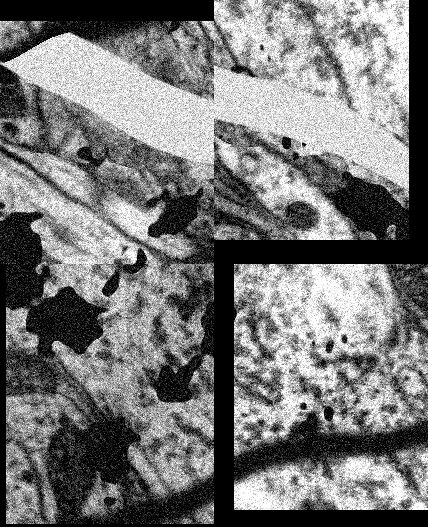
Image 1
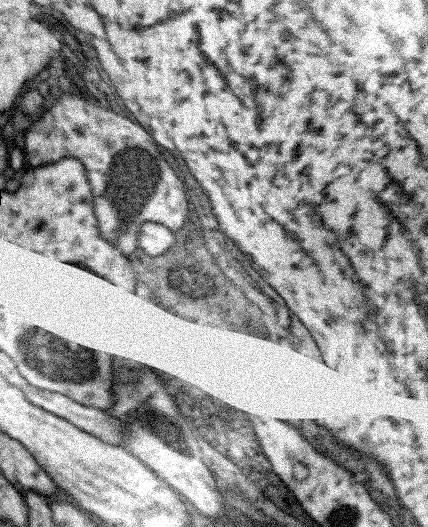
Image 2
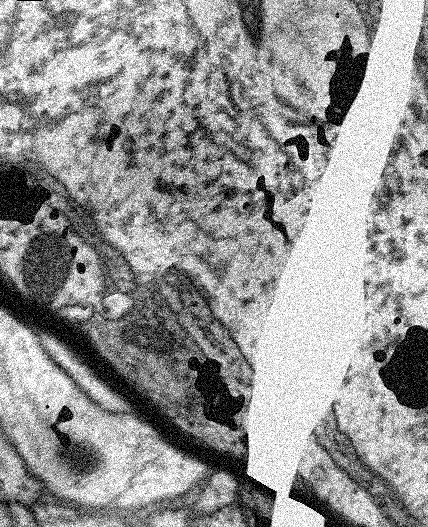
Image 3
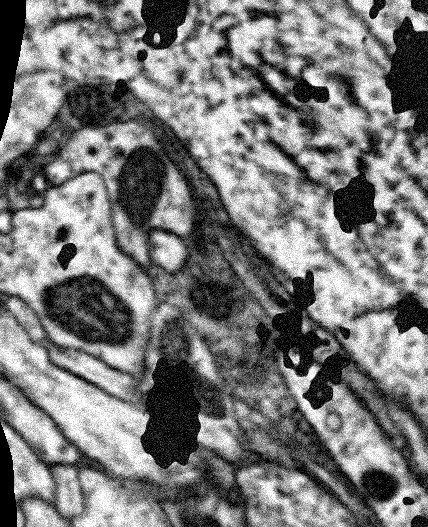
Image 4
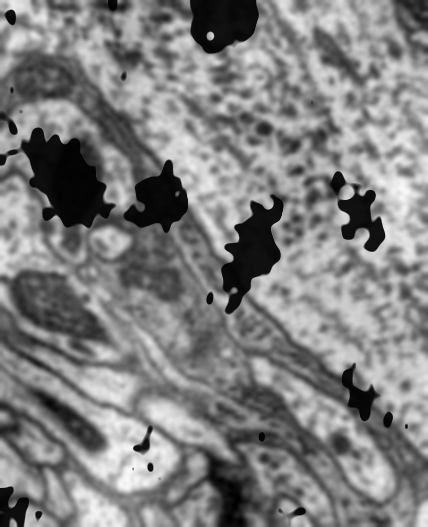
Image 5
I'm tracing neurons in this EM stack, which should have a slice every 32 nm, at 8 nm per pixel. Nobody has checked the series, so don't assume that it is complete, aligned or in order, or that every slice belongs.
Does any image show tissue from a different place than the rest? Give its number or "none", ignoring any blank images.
none

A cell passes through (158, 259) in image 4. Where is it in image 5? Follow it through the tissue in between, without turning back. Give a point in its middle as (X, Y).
(110, 241)

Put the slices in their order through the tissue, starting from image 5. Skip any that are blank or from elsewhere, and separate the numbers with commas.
5, 3, 1, 2, 4

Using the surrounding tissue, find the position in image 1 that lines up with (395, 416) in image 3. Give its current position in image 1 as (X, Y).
(299, 50)

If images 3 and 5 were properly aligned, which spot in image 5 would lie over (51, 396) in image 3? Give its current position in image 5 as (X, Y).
(43, 384)

